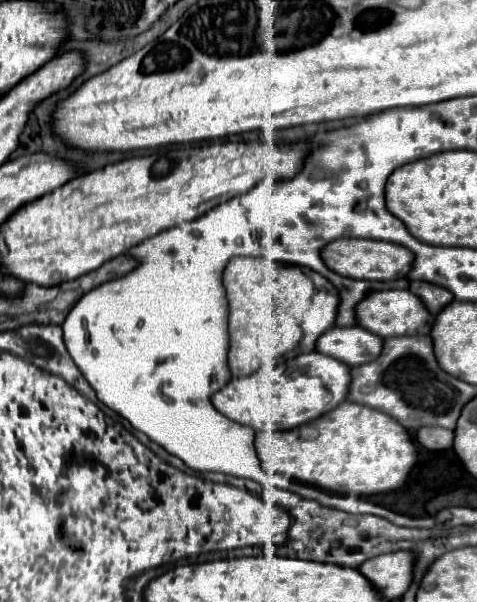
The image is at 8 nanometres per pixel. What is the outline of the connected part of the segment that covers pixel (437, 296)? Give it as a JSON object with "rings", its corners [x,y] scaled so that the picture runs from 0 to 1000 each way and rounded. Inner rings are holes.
{"rings":[[[862,467],[857,483],[870,487],[895,507],[895,513],[904,513],[904,520],[912,520],[912,523],[950,500],[945,483],[937,483],[937,480],[920,477],[920,473],[895,470],[895,467]]]}

